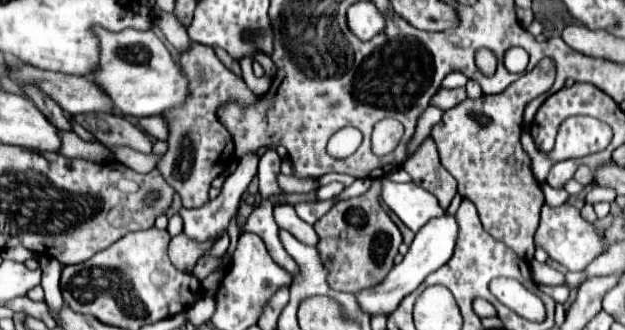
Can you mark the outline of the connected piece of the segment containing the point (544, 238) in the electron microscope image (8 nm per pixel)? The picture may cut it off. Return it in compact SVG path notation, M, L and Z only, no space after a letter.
M569 203L561 205L561 207L551 207L551 205L543 205L541 209L541 221L539 221L539 227L537 227L537 233L535 233L535 245L543 247L549 257L559 263L561 267L565 267L567 271L583 271L587 269L587 265L597 259L599 255L603 255L609 245L607 245L607 239L597 233L595 225L585 221L581 217L581 211Z

